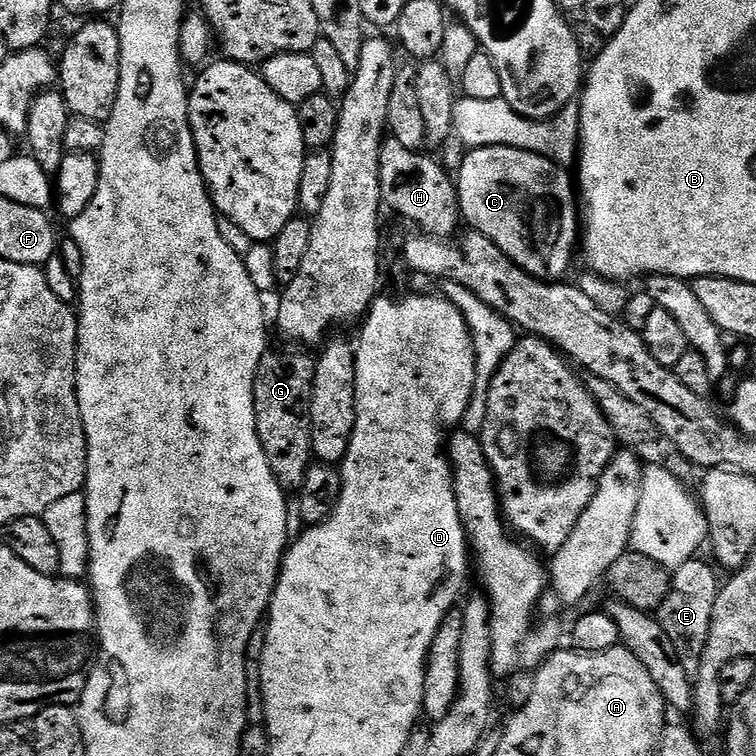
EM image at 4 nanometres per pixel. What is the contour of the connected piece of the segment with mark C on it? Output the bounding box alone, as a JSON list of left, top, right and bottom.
[455,146,578,281]

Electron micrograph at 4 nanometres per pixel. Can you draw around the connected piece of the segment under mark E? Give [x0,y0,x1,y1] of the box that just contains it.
[658,558,718,678]

